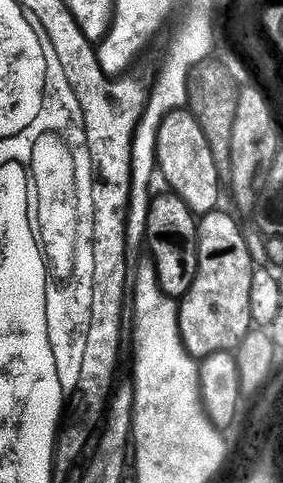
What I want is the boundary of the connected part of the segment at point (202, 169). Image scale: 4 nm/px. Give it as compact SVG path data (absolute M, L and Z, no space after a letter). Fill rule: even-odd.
M187 110L170 113L161 123L157 132L156 166L159 175L169 189L186 202L186 206L197 217L208 212L217 211L220 200L221 173L216 171L214 154L210 150L210 142L206 142L206 134L202 134L202 126Z

